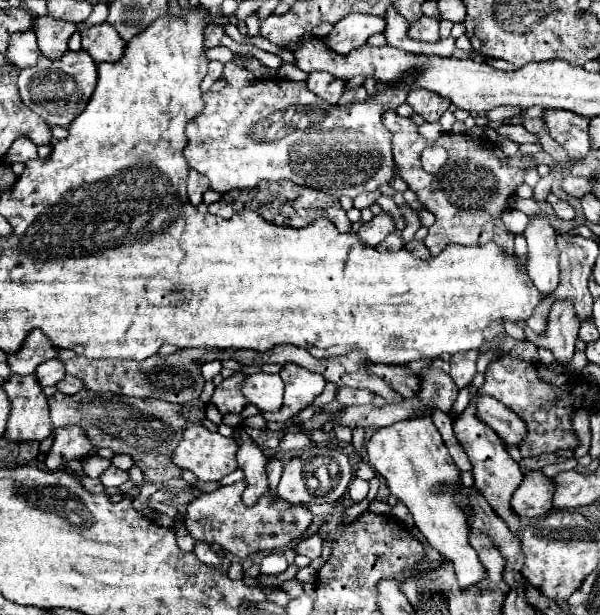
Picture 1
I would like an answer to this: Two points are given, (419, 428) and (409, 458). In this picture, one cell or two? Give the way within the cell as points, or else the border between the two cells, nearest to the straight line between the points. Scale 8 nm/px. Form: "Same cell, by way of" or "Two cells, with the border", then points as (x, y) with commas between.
Same cell, by way of (411, 436)

